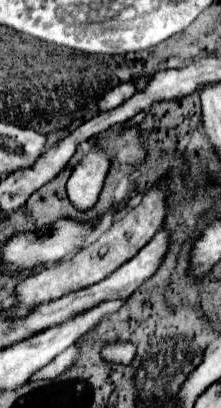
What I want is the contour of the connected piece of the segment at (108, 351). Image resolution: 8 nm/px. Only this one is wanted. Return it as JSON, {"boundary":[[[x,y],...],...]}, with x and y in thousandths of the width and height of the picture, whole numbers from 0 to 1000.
{"boundary":[[[529,833],[466,843],[457,877],[475,887],[529,887],[529,892],[593,892],[602,873],[620,873],[620,848],[584,843],[584,833]]]}

